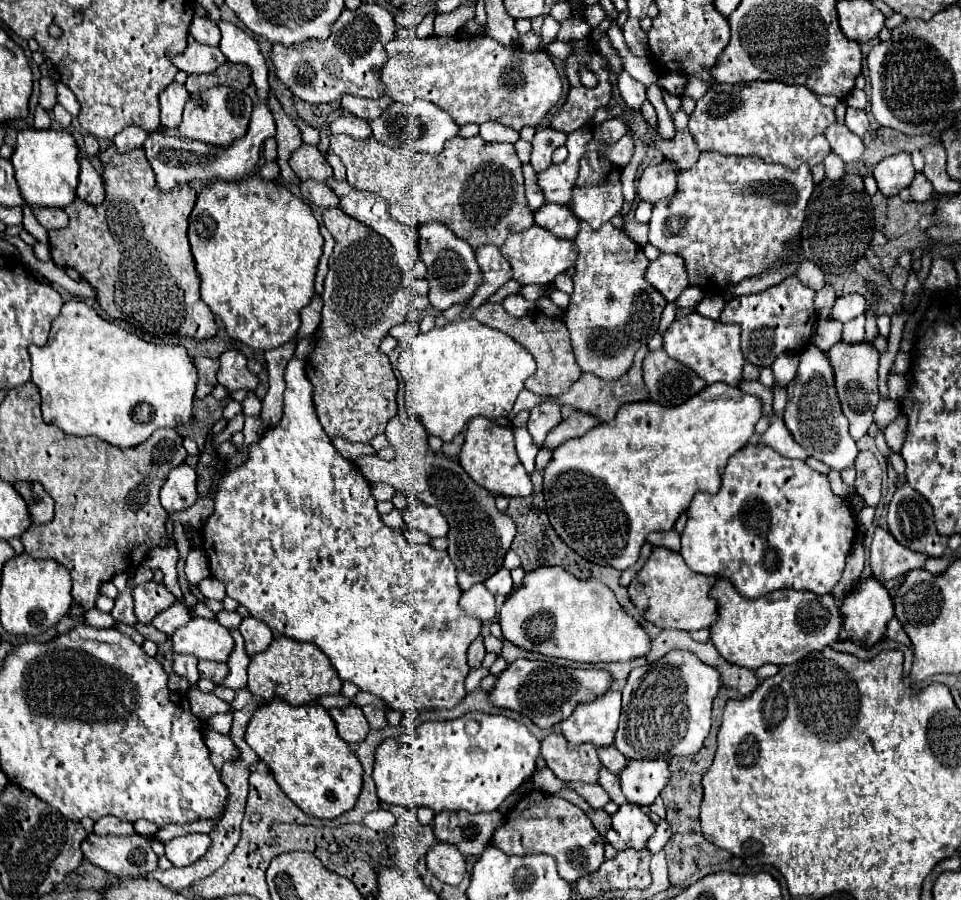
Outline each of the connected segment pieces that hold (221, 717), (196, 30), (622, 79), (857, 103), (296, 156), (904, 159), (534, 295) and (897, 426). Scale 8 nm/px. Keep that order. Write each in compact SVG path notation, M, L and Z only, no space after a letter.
M214 714L208 718L208 726L216 732L222 732L222 734L228 734L230 732L230 726L232 726L232 714Z
M194 16L192 26L190 26L190 34L194 36L196 42L200 44L208 44L208 46L218 46L220 42L220 30L216 30L216 24L202 20L198 16Z
M628 72L618 74L618 90L620 90L620 96L624 98L624 102L628 104L628 108L638 110L642 106L642 102L646 100L646 88L638 80L634 80Z
M852 90L846 98L844 98L844 102L848 104L848 106L854 106L854 108L860 108L860 110L864 110L866 108L866 94L864 94L864 90Z
M304 142L296 152L292 152L288 164L300 180L312 178L312 180L324 182L328 176L332 176L330 164L326 162L326 158L320 154L318 146L314 146L314 144Z
M908 152L888 156L882 162L878 162L874 168L874 178L876 178L878 190L884 196L894 196L902 188L908 188L914 174L916 174L916 170L912 166Z
M524 286L522 290L520 290L520 294L526 298L526 300L532 300L532 302L536 302L538 298L542 298L542 296L550 296L550 292L552 292L554 288L550 288L550 286Z
M900 412L898 418L886 428L886 442L892 444L892 450L900 452L902 448L902 442L904 442L904 436L906 436L906 428L908 428L908 418Z

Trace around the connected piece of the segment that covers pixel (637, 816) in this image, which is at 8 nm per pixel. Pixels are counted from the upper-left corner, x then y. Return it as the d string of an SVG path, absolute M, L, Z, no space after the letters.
M622 804L620 808L618 808L618 812L616 814L612 814L612 828L620 834L620 838L626 842L626 846L628 848L646 848L646 840L654 834L654 824L652 824L652 820L640 810L640 806L636 806L636 804Z

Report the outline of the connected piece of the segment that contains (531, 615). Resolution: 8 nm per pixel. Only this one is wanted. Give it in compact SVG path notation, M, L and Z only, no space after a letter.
M540 566L528 572L522 584L506 598L500 610L500 626L504 638L524 650L540 652L554 658L568 658L574 662L628 662L646 656L652 648L650 636L618 604L616 596L608 586L594 580L580 580L560 566Z

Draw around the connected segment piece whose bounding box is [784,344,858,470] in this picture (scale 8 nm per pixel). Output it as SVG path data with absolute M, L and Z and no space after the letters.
M810 344L800 354L798 374L788 384L786 390L788 390L788 404L784 412L784 422L786 422L786 428L792 432L794 440L804 450L808 450L810 456L814 456L816 460L822 460L834 470L844 470L852 466L858 456L858 448L852 436L848 434L848 420L842 414L840 402L836 396L834 372L826 352Z

